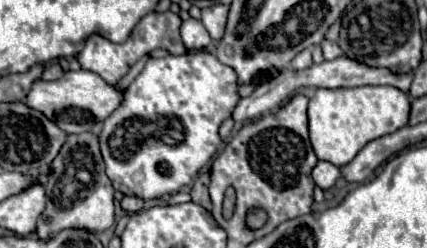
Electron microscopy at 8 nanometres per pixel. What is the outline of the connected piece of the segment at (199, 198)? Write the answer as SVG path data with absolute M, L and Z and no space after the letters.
M200 173L200 177L194 181L194 187L190 189L190 197L196 205L202 205L206 211L212 209L212 201L210 201L210 195L208 195L208 181L210 181L210 175L208 173Z

